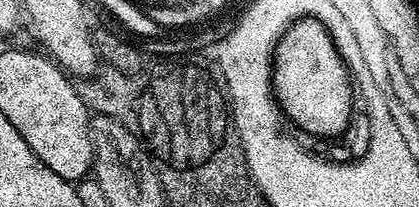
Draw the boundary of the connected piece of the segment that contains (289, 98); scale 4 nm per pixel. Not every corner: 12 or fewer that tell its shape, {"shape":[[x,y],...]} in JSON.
{"shape":[[298,18],[271,65],[288,123],[335,138],[350,70],[325,24]]}

